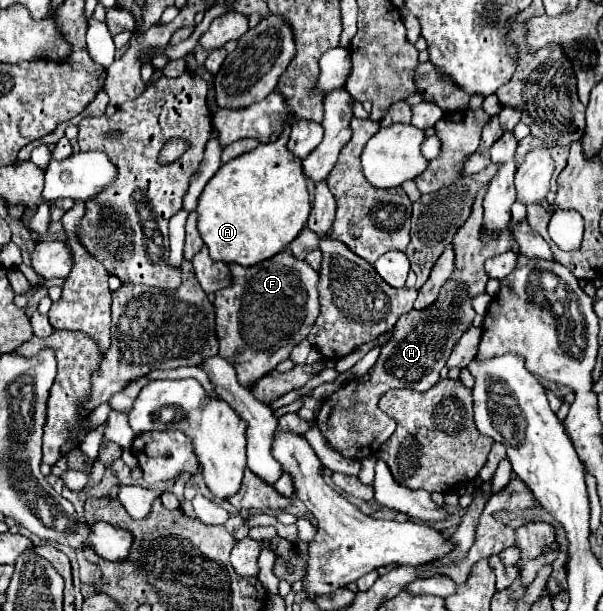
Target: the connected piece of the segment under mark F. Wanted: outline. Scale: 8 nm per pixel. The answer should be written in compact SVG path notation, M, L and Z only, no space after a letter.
M289 250L247 268L231 264L229 270L231 284L217 290L213 302L219 356L235 366L239 384L251 388L309 336L319 316L319 272L309 262L297 260Z

